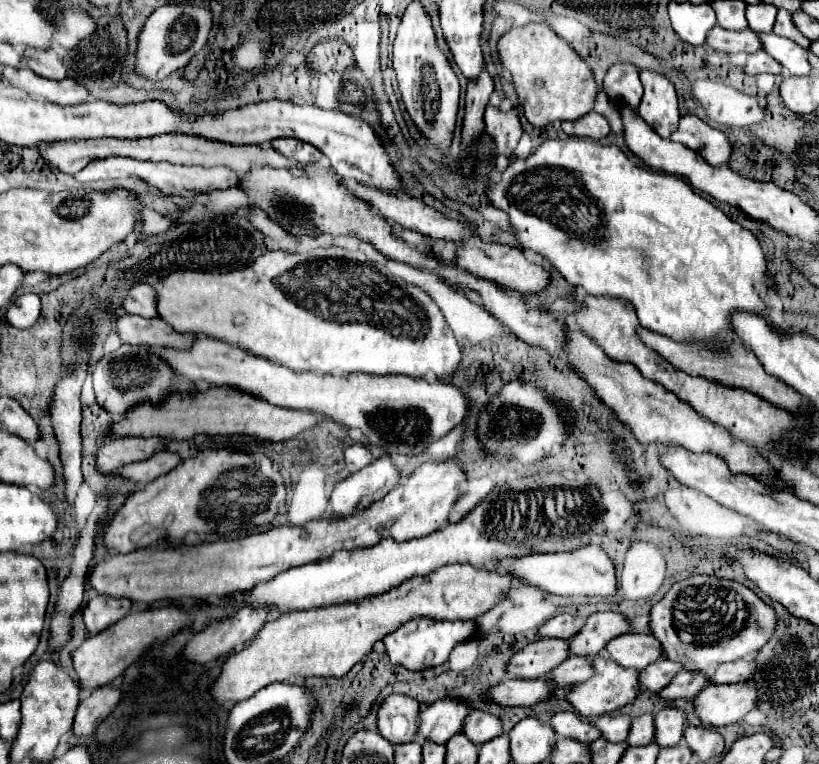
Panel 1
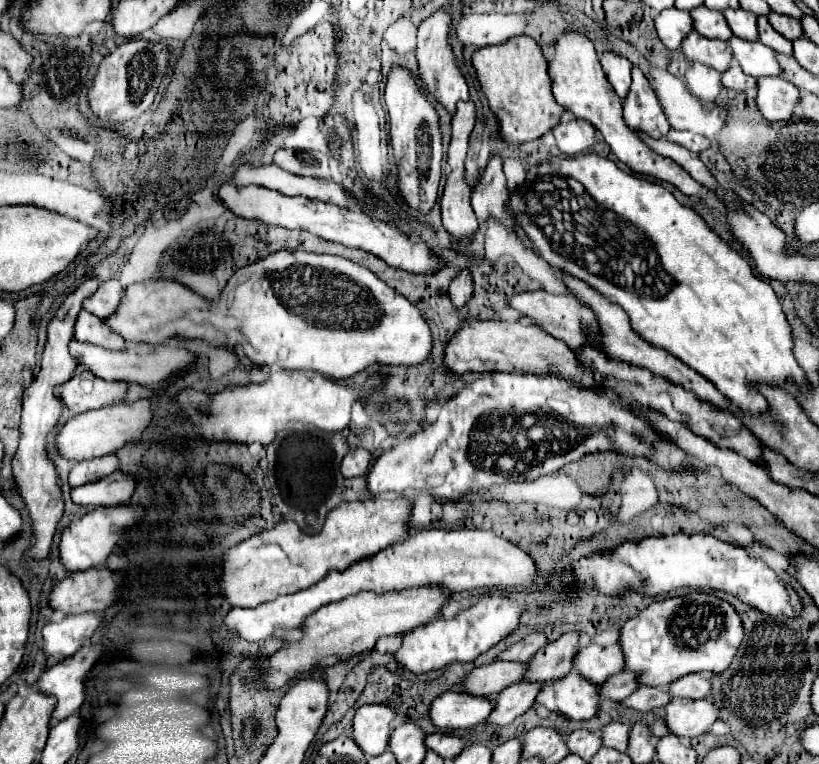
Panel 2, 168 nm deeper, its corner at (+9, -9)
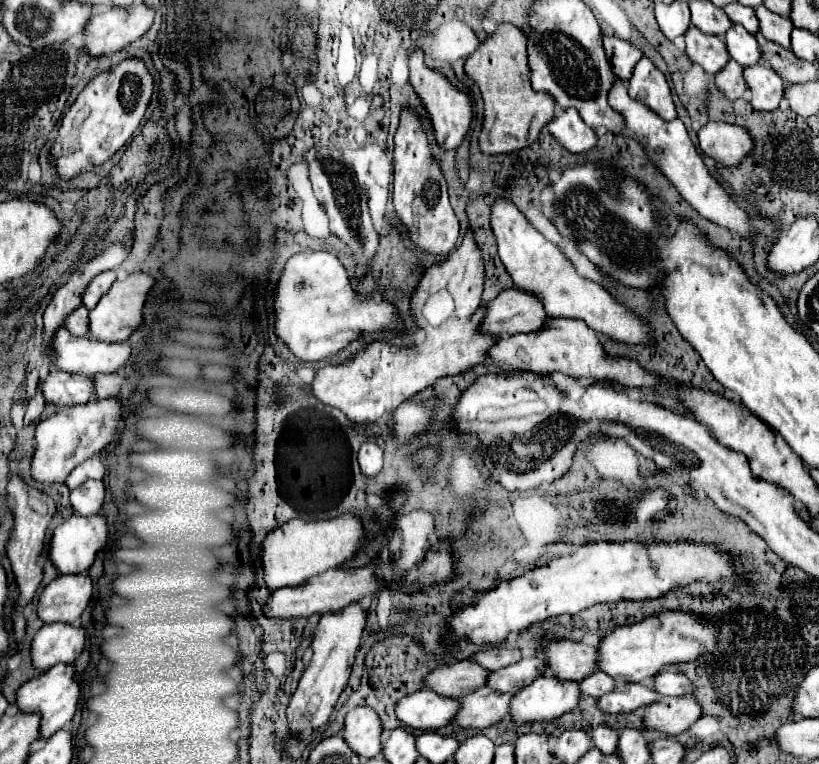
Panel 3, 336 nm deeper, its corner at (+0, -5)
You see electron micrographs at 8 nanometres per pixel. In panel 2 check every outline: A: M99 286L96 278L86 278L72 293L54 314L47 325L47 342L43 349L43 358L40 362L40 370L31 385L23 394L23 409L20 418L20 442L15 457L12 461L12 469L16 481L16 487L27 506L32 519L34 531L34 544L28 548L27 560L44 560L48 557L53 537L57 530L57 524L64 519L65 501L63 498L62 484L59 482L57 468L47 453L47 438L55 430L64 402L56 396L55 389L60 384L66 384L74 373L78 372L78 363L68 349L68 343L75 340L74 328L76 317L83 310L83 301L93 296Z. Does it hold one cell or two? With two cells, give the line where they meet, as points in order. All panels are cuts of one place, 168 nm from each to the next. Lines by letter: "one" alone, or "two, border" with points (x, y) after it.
A: one

